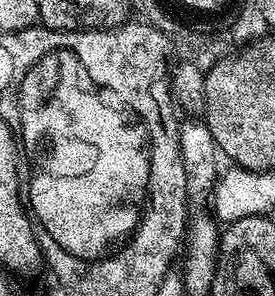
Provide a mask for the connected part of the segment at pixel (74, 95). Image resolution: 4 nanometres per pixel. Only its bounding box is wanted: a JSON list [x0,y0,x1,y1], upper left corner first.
[17,48,151,260]

